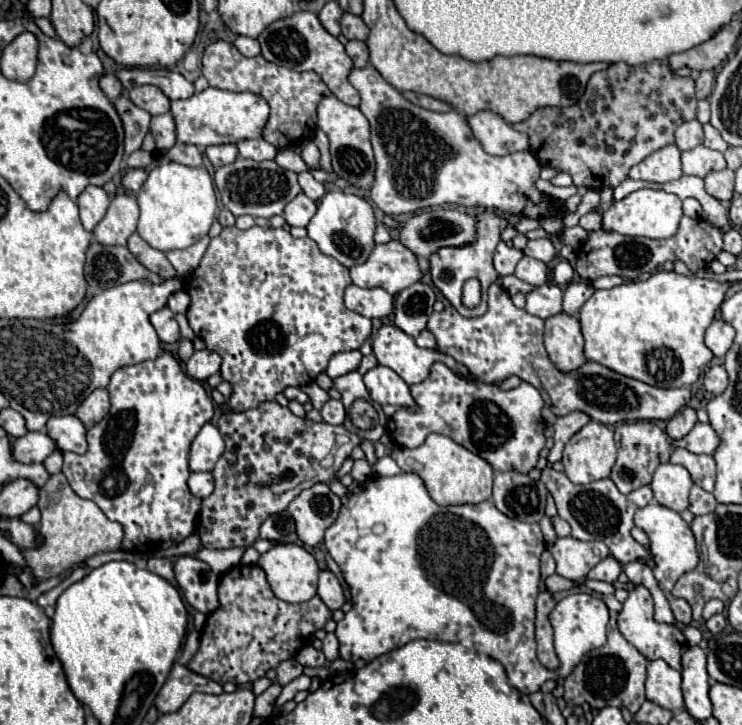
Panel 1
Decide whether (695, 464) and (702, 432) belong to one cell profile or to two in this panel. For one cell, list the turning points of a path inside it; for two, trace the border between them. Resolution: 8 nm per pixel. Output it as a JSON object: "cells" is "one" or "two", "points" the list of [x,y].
{"cells":"two","points":[[673,448],[682,447],[686,450],[691,451],[691,453],[713,456]]}

